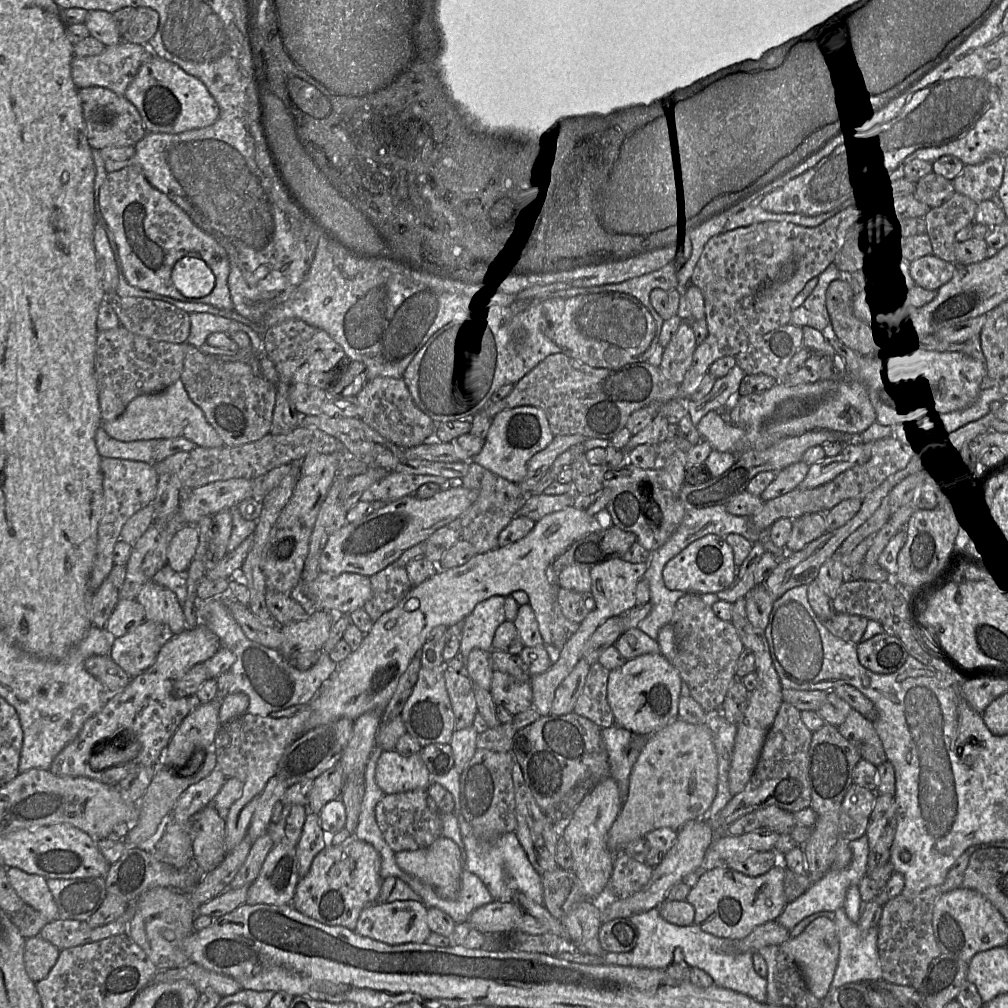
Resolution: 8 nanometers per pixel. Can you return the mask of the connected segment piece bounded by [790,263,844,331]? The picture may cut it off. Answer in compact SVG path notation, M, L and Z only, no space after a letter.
M832 263L818 277L819 282L806 300L792 311L791 322L799 327L830 330L831 320L826 307L827 290L832 281L843 276L837 265Z

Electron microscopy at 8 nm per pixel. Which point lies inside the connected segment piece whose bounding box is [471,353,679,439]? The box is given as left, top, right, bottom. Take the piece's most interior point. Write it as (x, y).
(577, 399)

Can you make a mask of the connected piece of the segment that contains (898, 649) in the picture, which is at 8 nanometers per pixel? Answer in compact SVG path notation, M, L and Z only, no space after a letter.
M885 631L857 644L857 656L861 665L878 674L896 672L908 655L902 641Z

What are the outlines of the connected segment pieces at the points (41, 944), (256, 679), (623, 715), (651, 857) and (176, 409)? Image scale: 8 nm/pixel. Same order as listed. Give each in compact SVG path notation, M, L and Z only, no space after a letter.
M39 935L26 939L24 945L25 969L31 980L37 983L47 977L56 964L60 950Z
M248 638L238 643L232 651L236 660L232 665L233 680L228 694L243 692L249 697L246 713L268 716L272 712L295 705L307 705L316 696L321 685L337 669L327 652L319 652L317 662L308 670L298 670L277 649L268 648Z
M644 654L629 659L617 669L611 670L608 677L607 701L614 715L614 725L629 730L635 735L650 736L665 728L677 719L682 679L676 668L661 654Z
M669 827L655 829L629 843L622 853L654 868L662 861L676 838L677 830Z
M180 379L162 392L135 397L120 416L112 421L102 422L101 426L109 436L124 442L185 438L199 447L218 448L224 445L202 410L191 401Z

